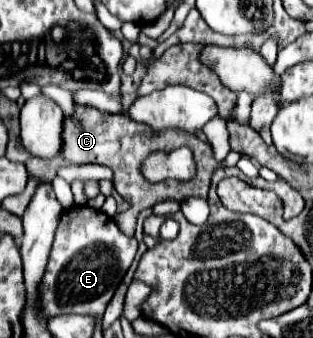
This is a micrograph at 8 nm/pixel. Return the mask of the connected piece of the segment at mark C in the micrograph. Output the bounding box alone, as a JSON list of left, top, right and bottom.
[62,106,224,236]

